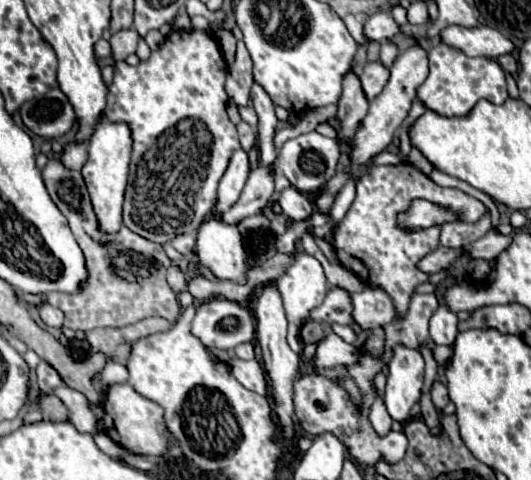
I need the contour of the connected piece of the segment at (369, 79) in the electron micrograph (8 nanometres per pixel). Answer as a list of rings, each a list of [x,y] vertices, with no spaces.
[[[369,62],[363,68],[363,74],[359,76],[359,80],[361,80],[361,88],[363,88],[367,100],[373,100],[383,90],[383,86],[387,84],[389,70],[379,62]]]

